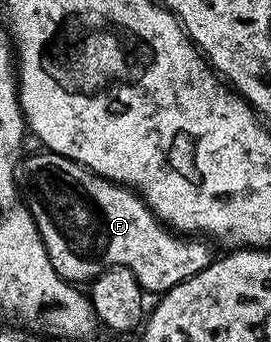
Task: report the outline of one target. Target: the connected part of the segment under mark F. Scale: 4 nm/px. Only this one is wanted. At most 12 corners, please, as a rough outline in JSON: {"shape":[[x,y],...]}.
{"shape":[[58,153],[16,180],[52,267],[161,295],[210,265],[134,190]]}

